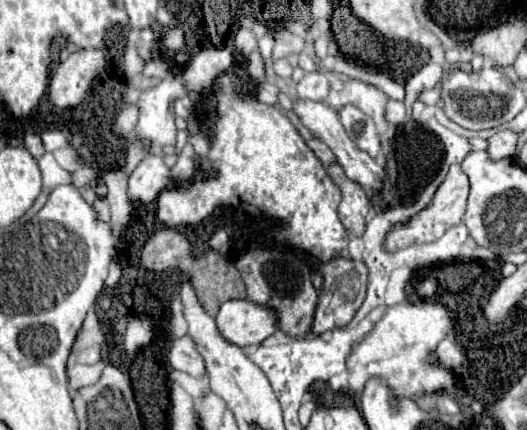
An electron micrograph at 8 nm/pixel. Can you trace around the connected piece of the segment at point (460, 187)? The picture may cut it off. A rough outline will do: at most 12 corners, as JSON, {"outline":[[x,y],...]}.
{"outline":[[453,164],[431,204],[385,236],[385,250],[429,244],[463,220],[469,180]]}

